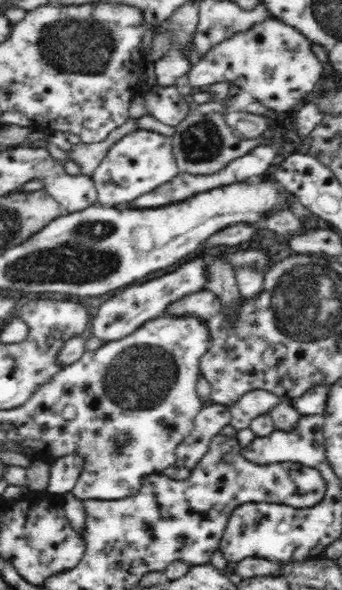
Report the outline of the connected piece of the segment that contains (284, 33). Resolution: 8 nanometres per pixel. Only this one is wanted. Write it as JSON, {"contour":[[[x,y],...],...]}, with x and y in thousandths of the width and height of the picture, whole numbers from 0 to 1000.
{"contour":[[[784,32],[731,53],[690,56],[678,64],[629,75],[553,117],[553,144],[594,153],[620,141],[675,139],[684,154],[731,158],[781,186],[830,192],[886,175],[942,131],[942,105],[912,88],[912,73],[860,46]]]}

